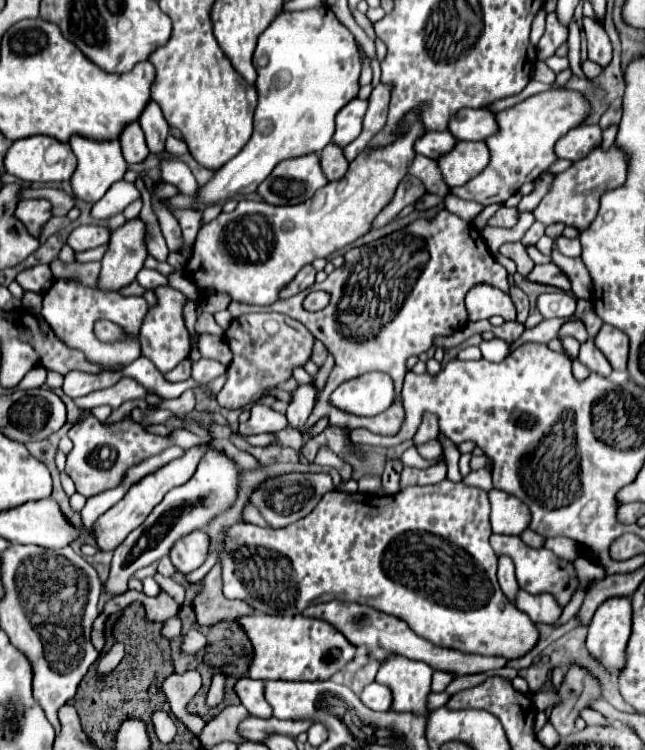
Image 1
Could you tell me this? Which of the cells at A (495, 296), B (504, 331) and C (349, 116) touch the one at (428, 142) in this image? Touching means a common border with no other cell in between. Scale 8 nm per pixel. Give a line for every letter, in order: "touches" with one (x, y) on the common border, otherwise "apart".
A: apart
B: apart
C: apart

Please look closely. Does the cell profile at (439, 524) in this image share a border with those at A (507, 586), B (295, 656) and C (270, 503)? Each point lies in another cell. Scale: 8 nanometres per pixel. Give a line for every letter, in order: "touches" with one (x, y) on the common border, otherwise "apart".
A: touches (499, 585)
B: touches (278, 614)
C: touches (290, 523)

